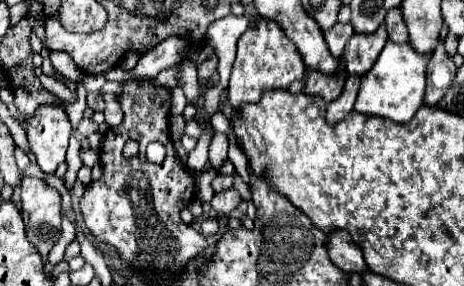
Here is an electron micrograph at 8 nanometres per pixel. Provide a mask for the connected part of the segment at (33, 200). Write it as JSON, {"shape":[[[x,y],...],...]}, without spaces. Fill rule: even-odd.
{"shape":[[[29,176],[23,178],[19,188],[27,238],[33,246],[39,248],[39,254],[45,260],[51,246],[59,238],[61,196],[43,180]]]}

